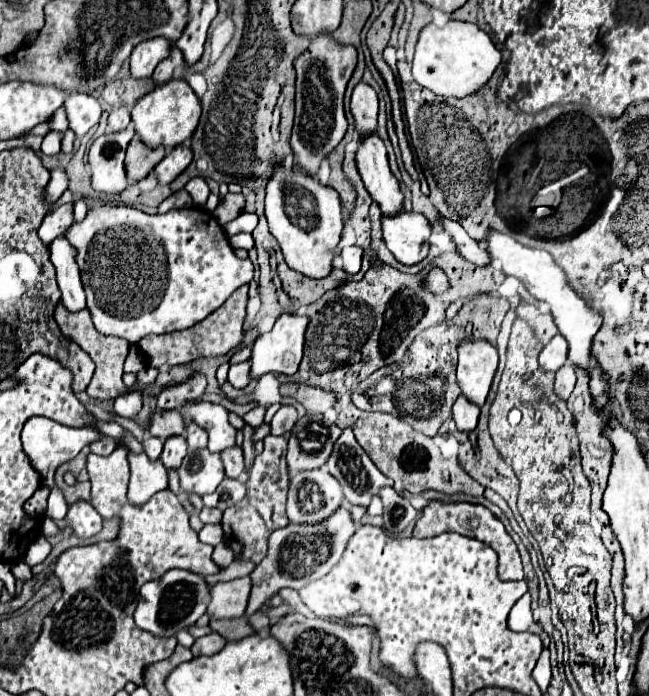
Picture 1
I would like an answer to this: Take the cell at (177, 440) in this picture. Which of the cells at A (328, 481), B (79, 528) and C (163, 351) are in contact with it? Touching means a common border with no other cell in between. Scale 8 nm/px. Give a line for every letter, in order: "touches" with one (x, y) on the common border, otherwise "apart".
A: apart
B: apart
C: apart

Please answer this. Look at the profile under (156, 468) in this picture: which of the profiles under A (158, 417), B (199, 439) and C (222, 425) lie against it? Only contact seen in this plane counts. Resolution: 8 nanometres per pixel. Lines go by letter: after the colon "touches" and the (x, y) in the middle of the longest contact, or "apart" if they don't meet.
A: apart
B: apart
C: apart

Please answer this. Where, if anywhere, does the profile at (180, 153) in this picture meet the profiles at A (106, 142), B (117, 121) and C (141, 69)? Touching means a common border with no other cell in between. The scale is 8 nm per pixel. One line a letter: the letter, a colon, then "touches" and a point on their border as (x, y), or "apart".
A: apart
B: apart
C: apart

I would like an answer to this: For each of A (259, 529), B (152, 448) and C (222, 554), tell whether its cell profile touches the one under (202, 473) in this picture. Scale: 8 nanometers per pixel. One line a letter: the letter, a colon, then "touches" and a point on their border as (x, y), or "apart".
A: apart
B: apart
C: apart

